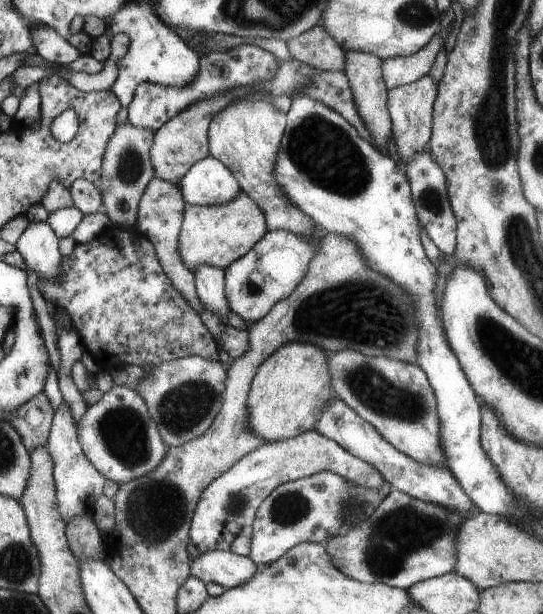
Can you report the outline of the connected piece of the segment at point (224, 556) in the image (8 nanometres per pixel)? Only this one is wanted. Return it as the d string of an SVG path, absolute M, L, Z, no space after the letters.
M215 549L193 559L190 572L205 584L212 582L230 589L249 581L257 570L255 565L249 556Z

